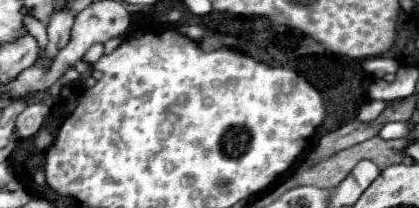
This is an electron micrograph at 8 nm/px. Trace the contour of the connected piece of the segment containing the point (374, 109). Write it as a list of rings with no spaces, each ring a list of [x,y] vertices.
[[[368,101],[364,107],[360,107],[360,115],[358,119],[368,123],[368,121],[374,121],[388,105],[392,105],[392,101]]]

